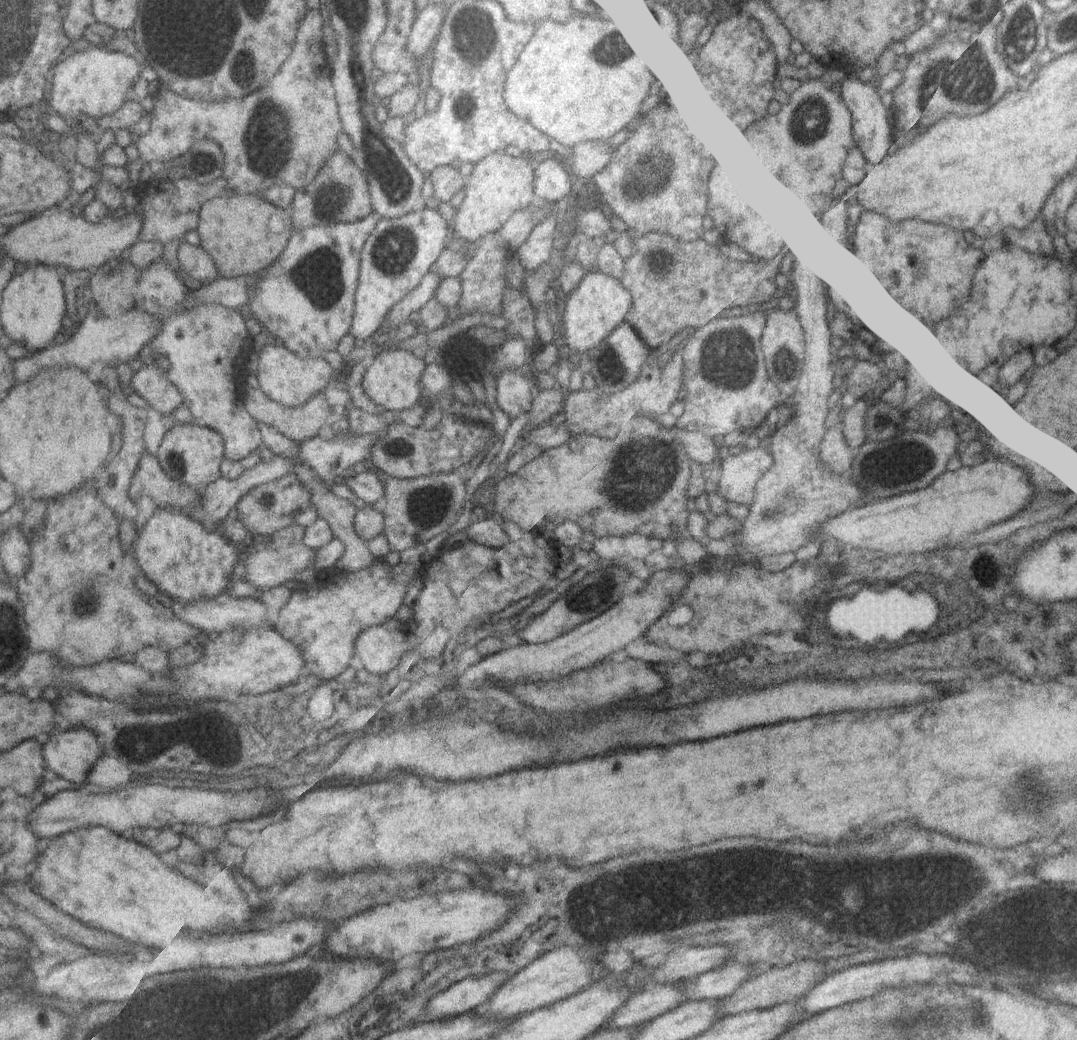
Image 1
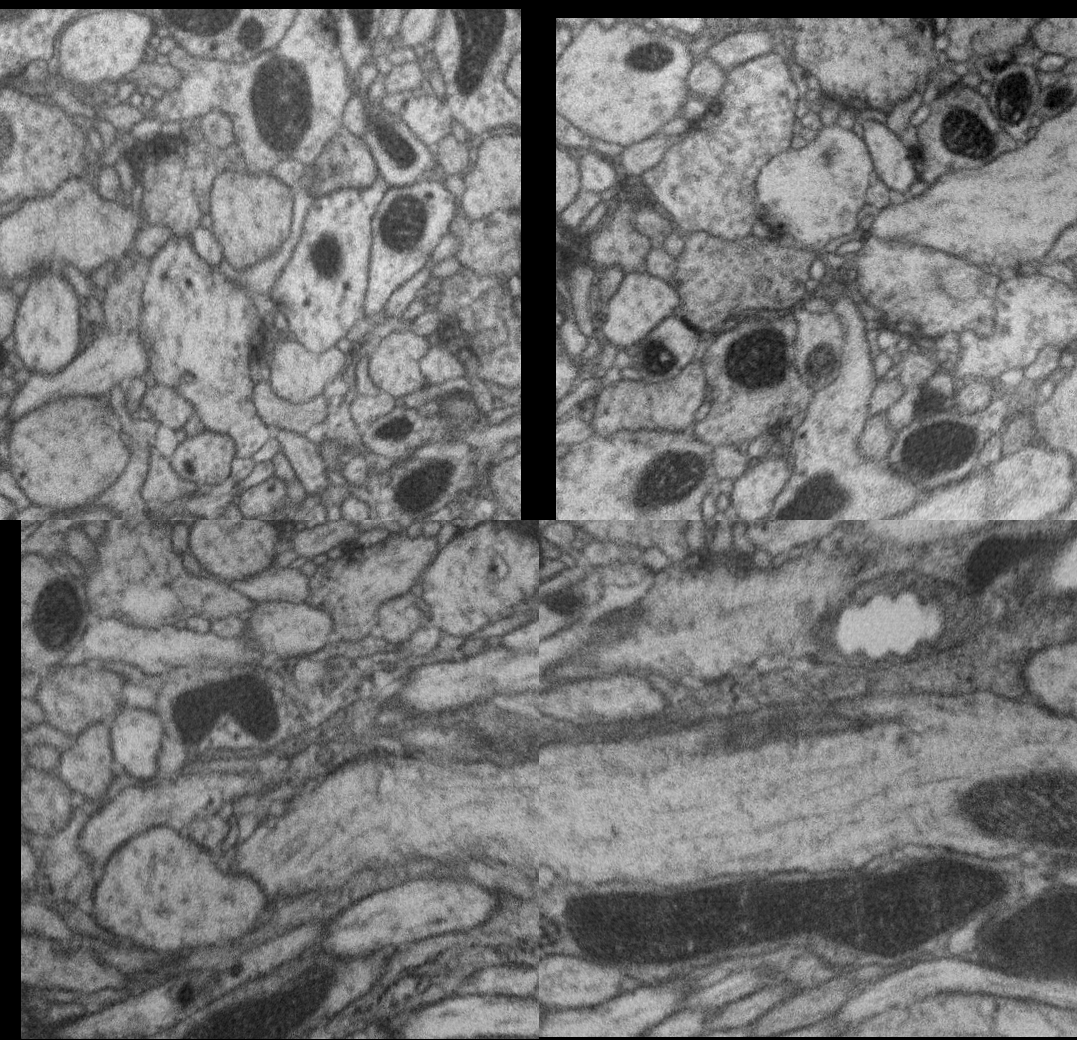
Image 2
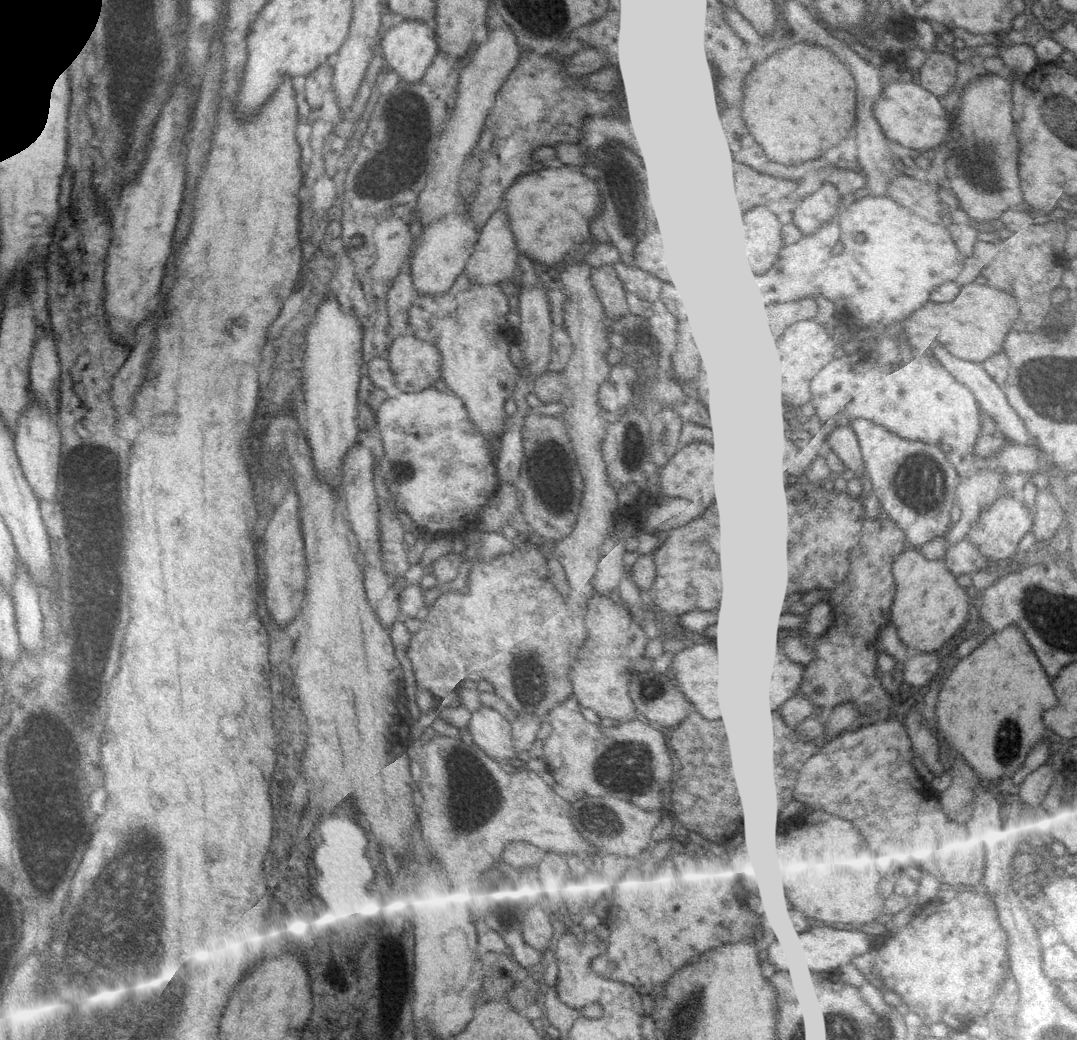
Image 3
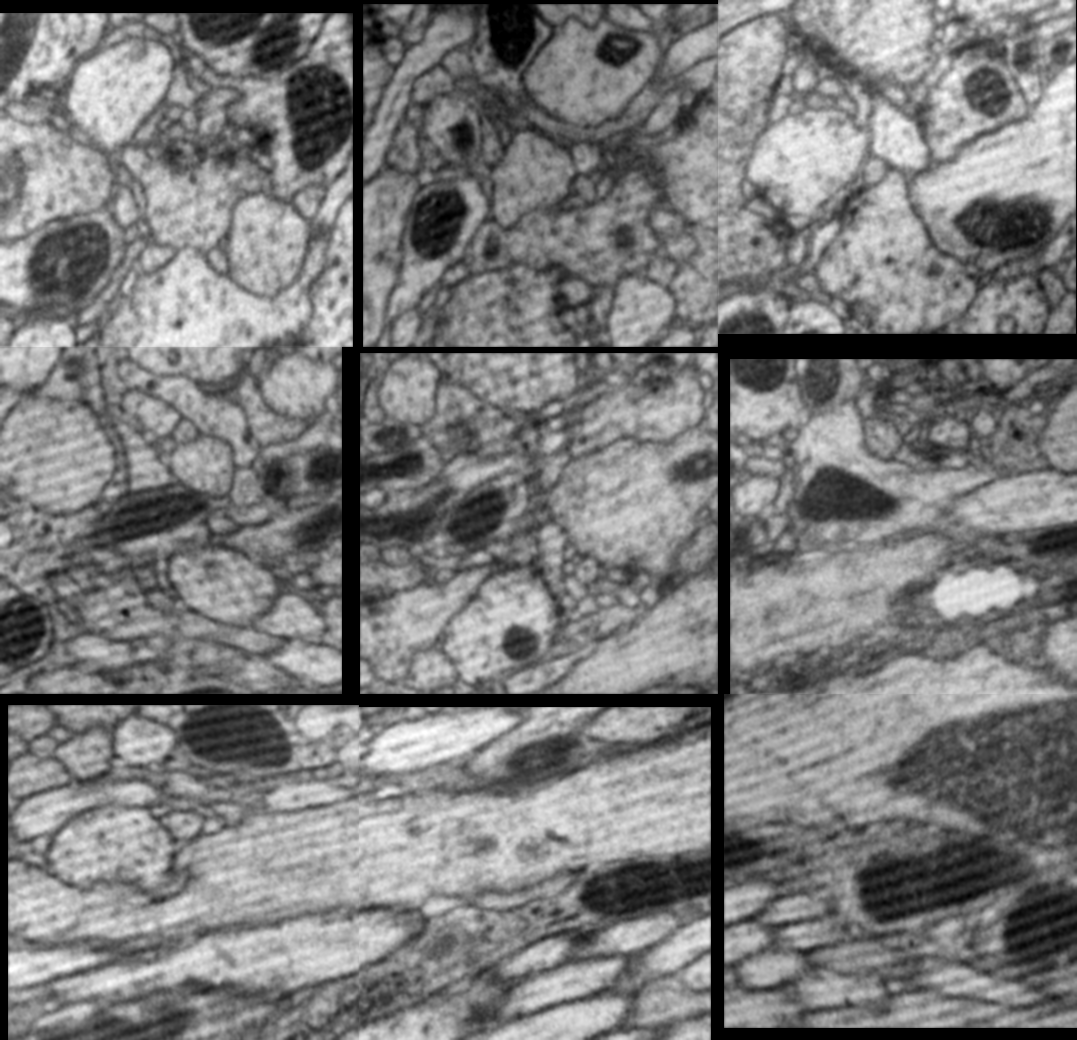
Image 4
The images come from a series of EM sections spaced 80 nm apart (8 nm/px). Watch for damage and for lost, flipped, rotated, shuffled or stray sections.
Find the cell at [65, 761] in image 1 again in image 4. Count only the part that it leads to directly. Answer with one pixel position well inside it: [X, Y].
[140, 740]

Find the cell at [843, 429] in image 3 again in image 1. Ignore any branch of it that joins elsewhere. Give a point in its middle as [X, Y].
[419, 296]

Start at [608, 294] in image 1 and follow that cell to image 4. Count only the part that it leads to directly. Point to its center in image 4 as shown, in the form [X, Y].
[642, 308]

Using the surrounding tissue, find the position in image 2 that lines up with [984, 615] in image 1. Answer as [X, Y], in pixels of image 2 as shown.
[963, 630]

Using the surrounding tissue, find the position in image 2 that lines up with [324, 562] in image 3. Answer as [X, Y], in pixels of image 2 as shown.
[602, 658]

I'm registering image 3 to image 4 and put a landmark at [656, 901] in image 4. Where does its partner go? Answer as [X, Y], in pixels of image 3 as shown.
[73, 515]

